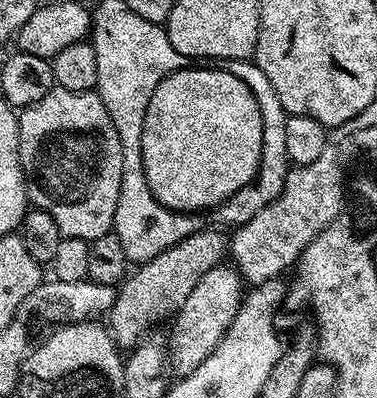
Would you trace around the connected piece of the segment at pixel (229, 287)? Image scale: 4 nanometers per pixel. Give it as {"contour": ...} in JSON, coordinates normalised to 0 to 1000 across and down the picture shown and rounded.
{"contour":[[[589,666],[538,686],[528,716],[507,726],[496,756],[485,756],[454,804],[459,834],[443,849],[443,902],[462,945],[504,942],[517,927],[528,927],[528,917],[538,917],[538,907],[549,907],[570,867],[581,867],[592,837],[602,837],[623,786],[639,774],[642,749],[645,704],[626,671]]]}

